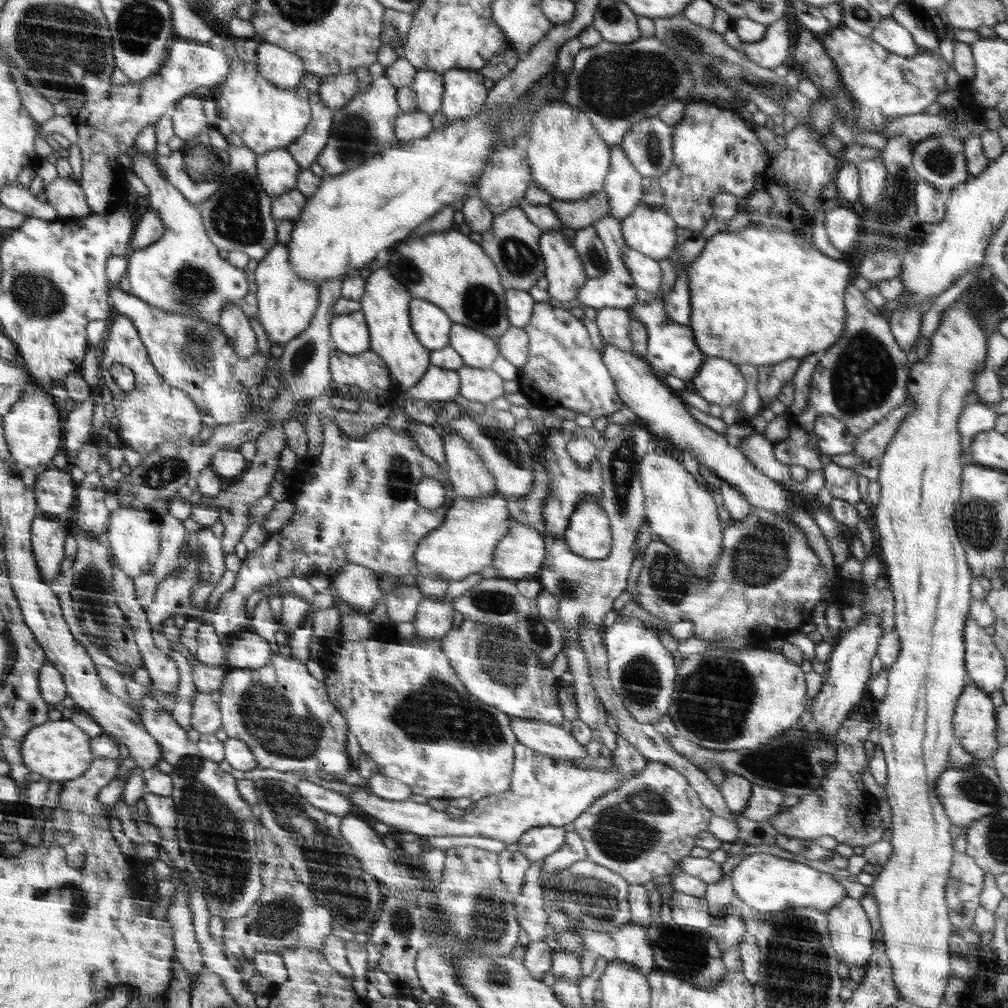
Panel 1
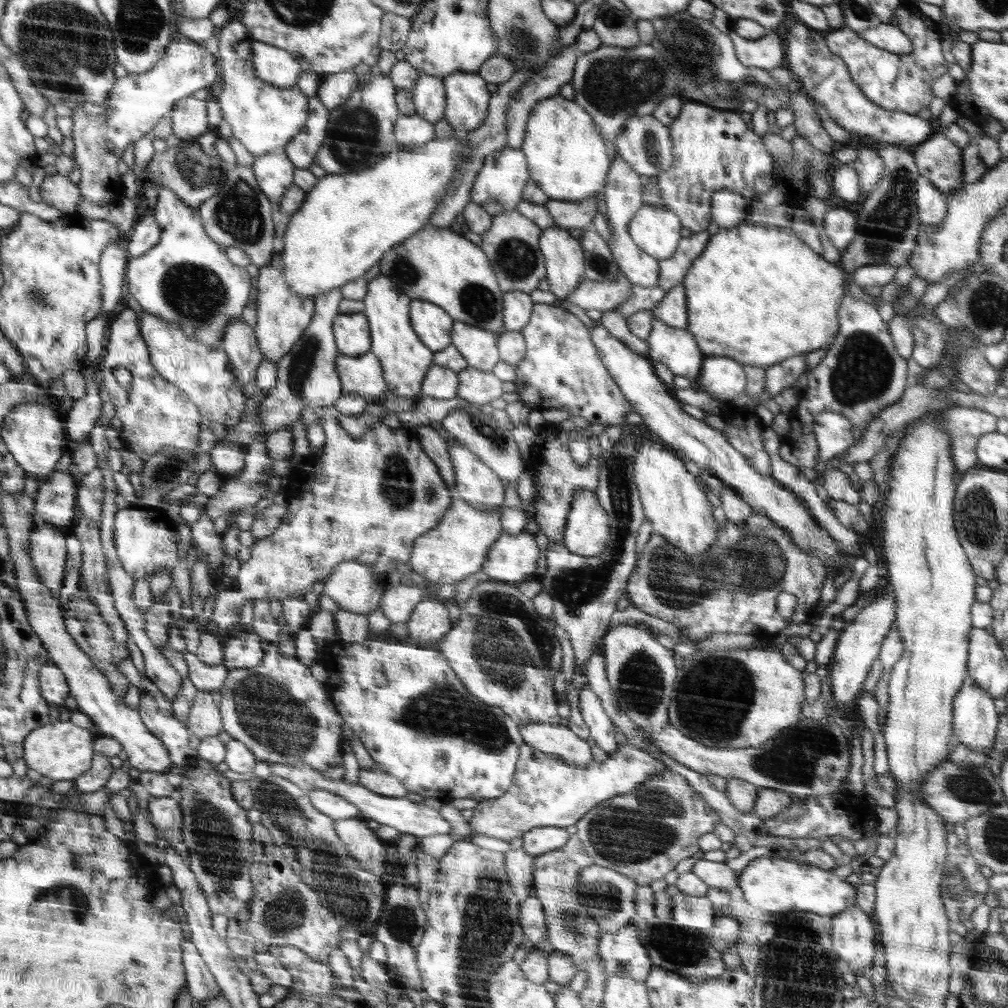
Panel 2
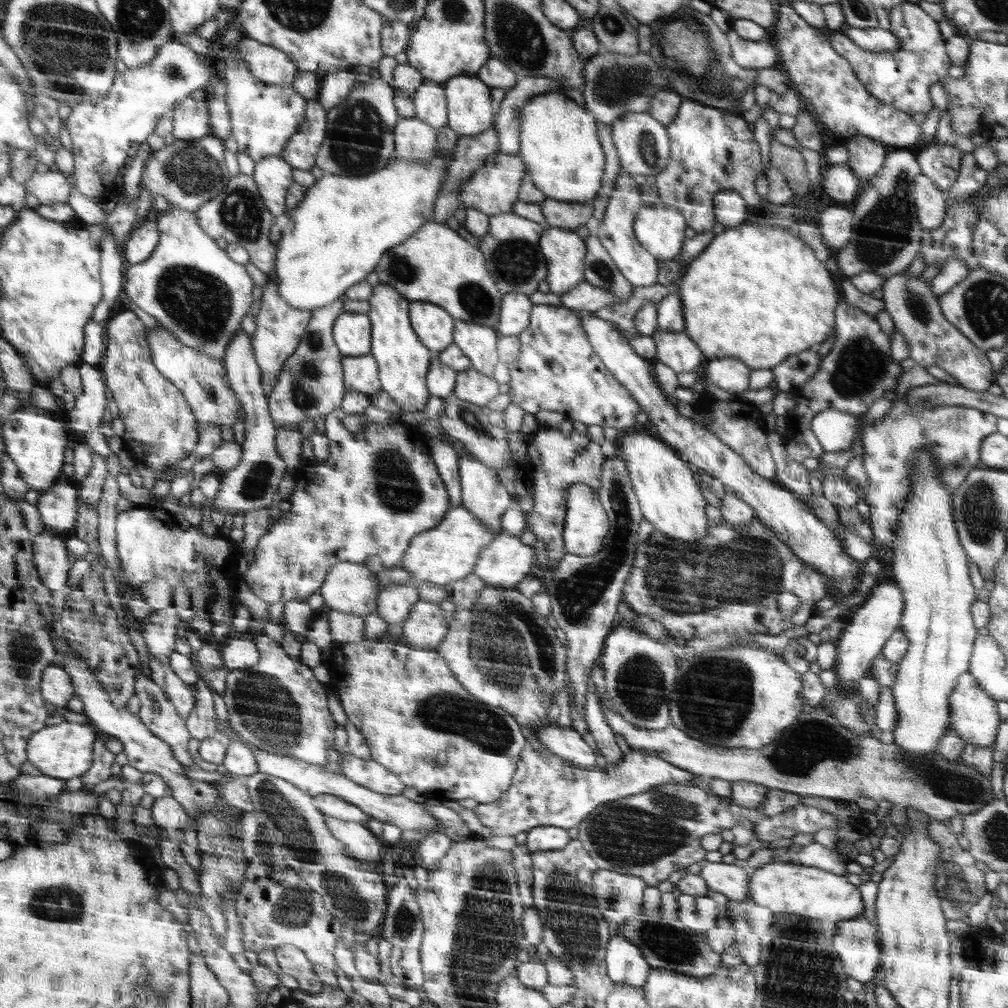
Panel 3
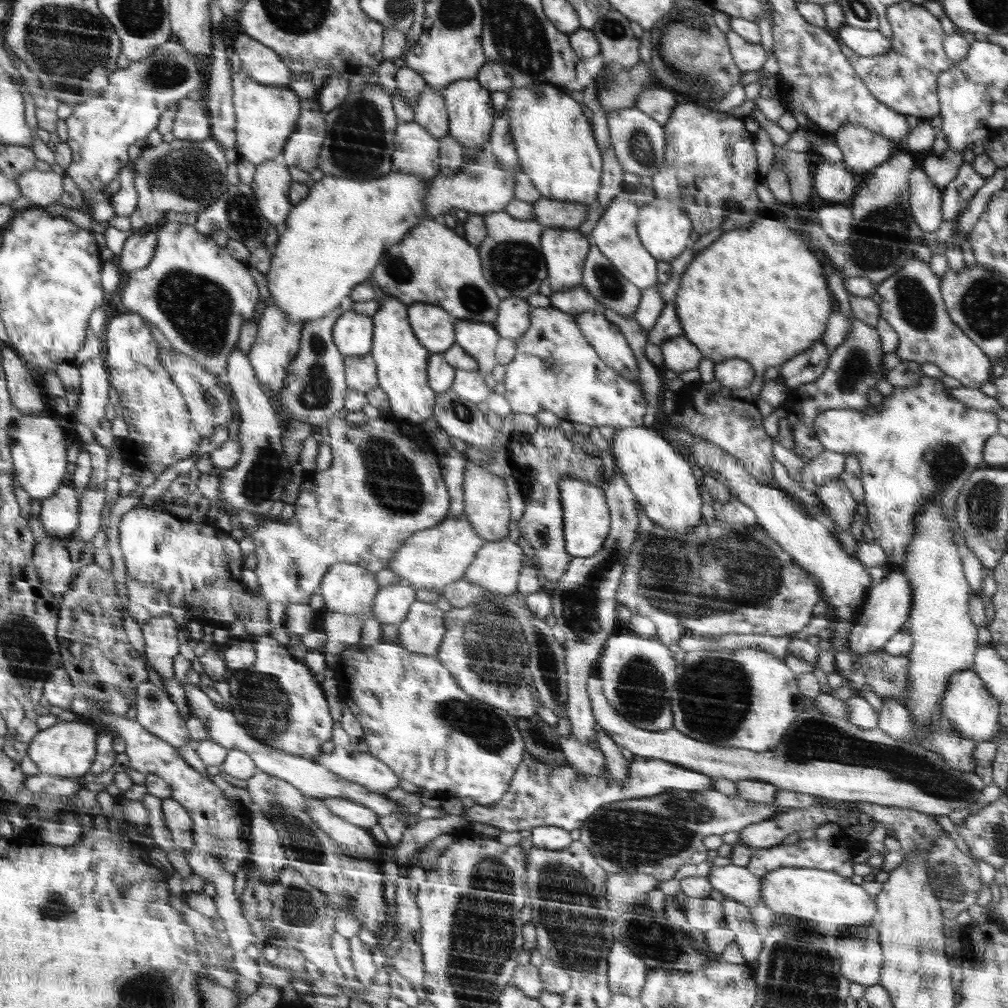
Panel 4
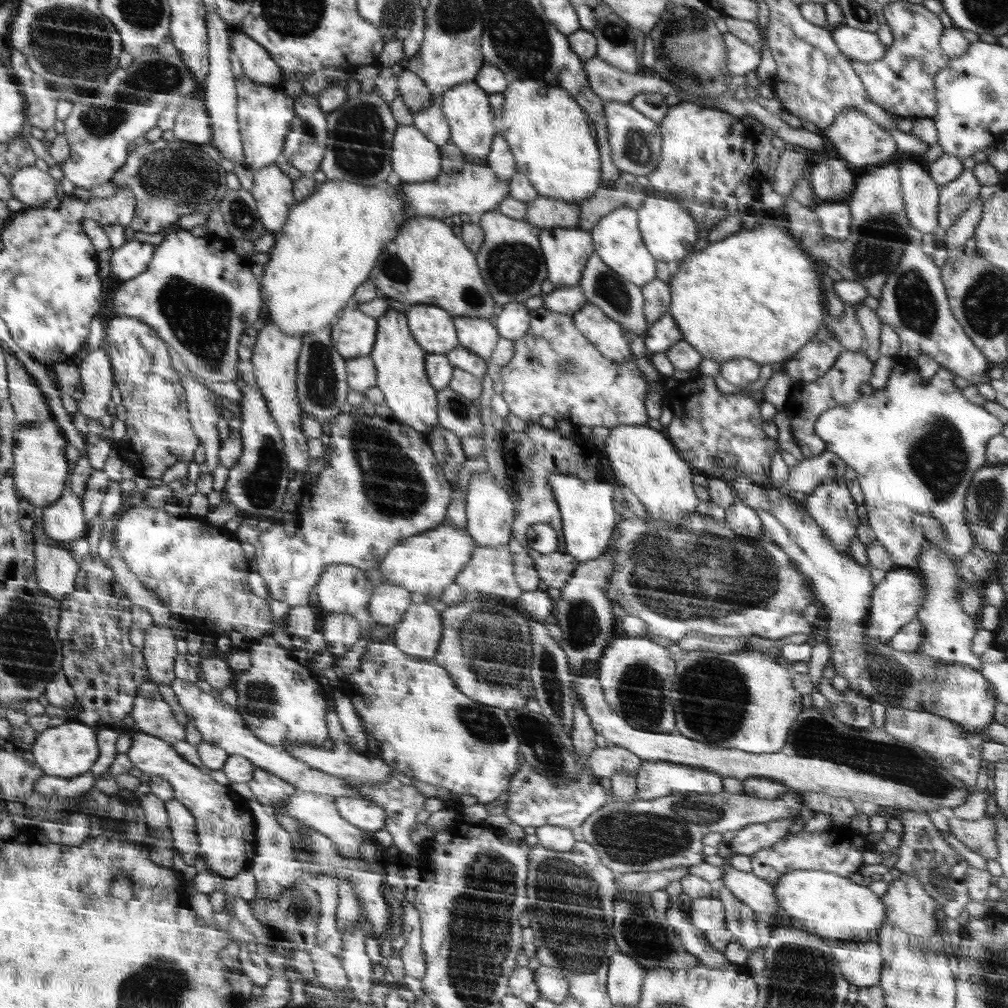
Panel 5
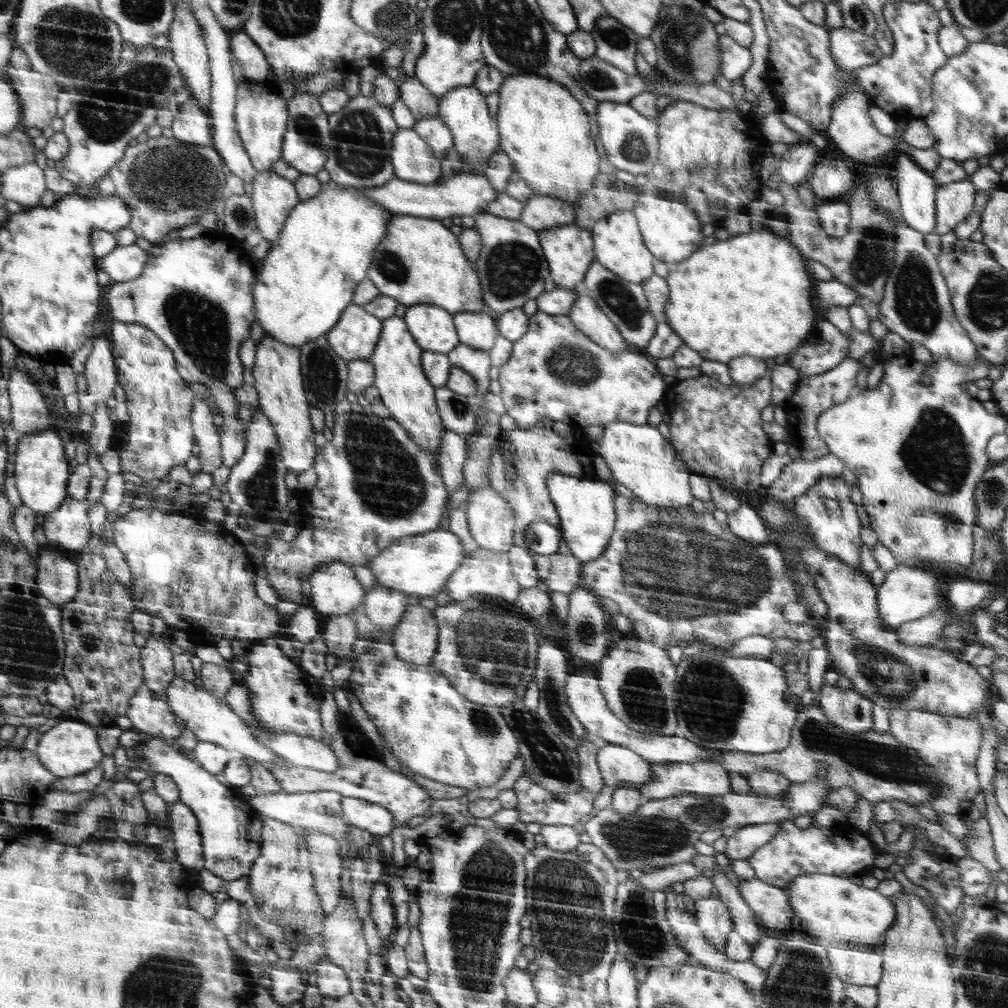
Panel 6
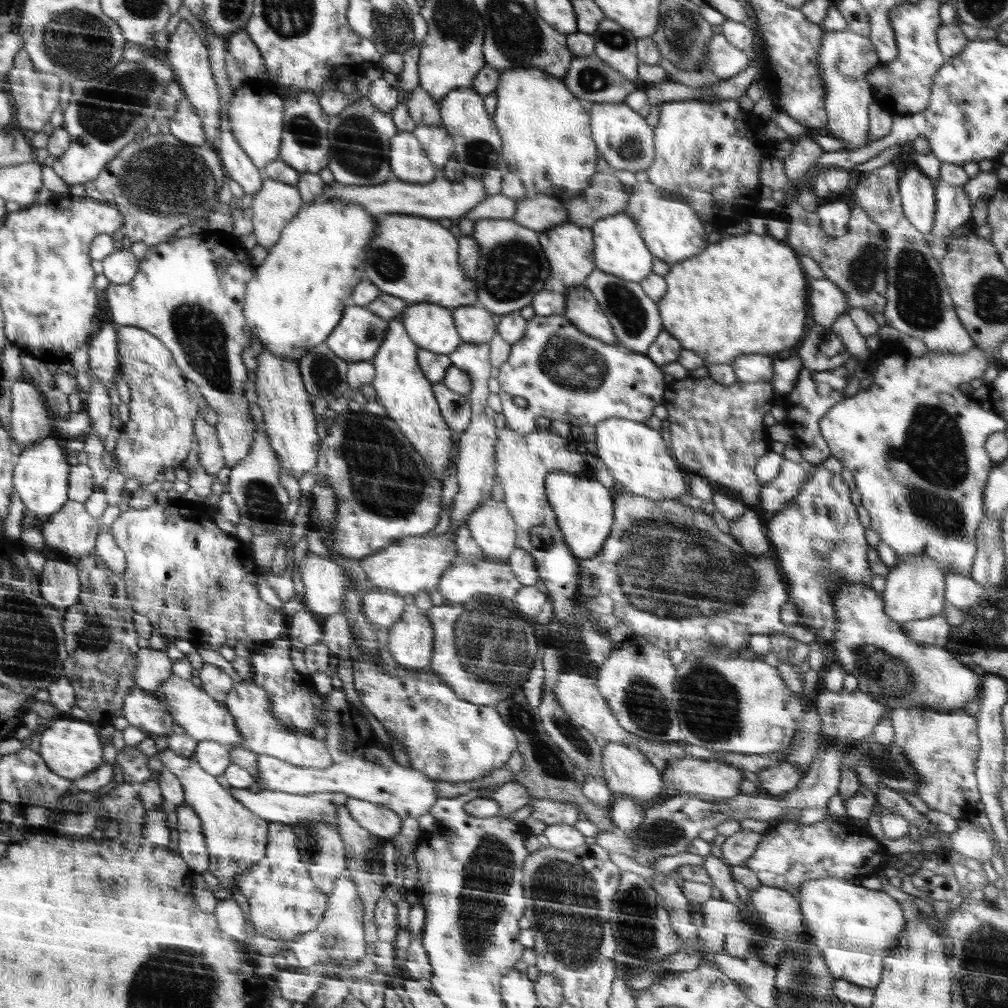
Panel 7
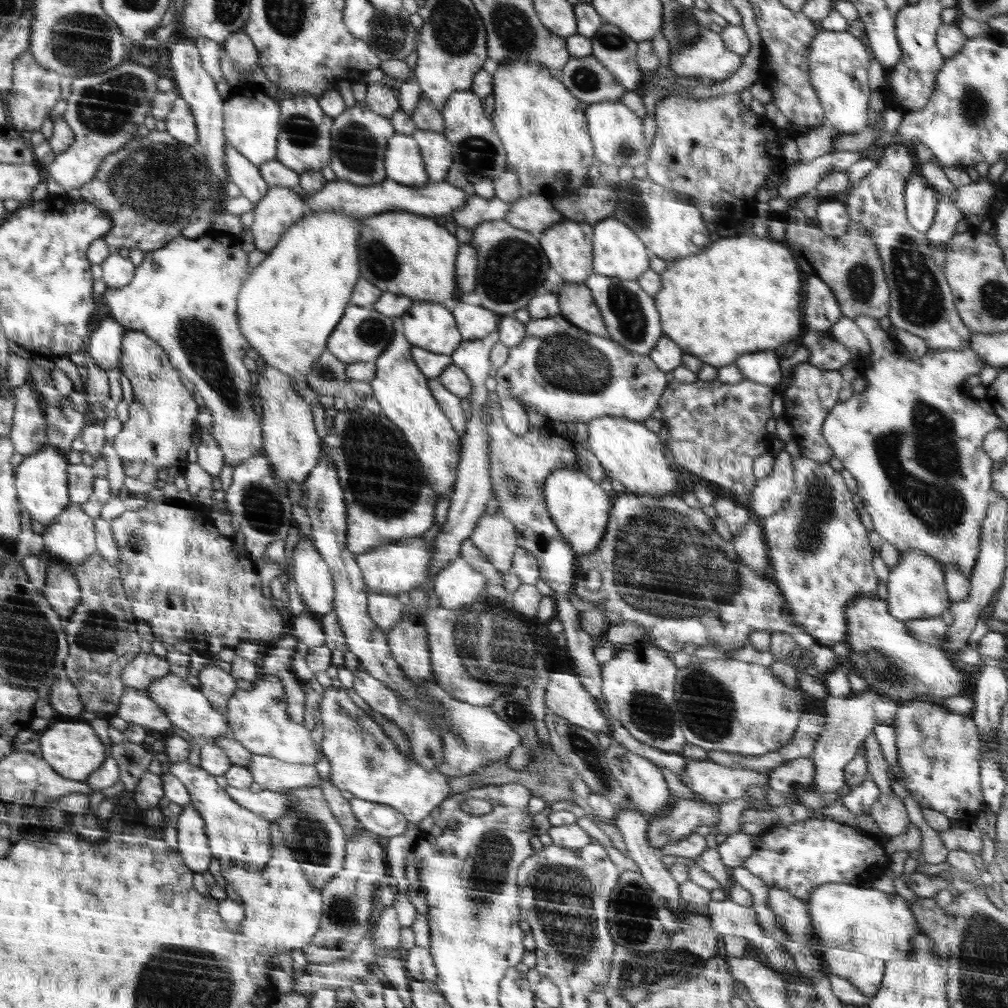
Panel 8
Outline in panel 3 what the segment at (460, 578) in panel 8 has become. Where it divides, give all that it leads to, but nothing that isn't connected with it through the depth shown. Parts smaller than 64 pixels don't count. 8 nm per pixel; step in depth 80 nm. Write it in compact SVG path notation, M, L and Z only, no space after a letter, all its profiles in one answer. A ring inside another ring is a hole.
M500 533L481 552L472 574L480 578L486 587L498 590L516 588L530 574L534 557L532 548L519 537Z

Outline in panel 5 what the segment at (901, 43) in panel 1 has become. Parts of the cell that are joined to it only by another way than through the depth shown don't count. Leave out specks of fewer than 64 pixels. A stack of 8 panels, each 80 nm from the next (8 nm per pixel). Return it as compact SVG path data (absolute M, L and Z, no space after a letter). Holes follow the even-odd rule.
M846 24L831 30L838 50L844 53L848 62L856 60L856 62L875 63L884 57L887 48L884 48L876 33L858 30Z

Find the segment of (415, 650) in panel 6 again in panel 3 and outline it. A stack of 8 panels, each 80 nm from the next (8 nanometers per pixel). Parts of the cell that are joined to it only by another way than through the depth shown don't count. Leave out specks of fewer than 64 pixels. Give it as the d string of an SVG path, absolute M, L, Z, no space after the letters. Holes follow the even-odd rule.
M416 602L410 615L403 622L403 638L412 648L436 650L450 630L444 612L438 604Z

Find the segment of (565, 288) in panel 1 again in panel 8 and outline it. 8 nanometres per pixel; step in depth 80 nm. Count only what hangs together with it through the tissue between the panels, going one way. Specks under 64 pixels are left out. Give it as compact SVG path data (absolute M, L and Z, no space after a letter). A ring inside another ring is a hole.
M587 222L554 224L538 239L563 282L582 282L594 274L594 234Z

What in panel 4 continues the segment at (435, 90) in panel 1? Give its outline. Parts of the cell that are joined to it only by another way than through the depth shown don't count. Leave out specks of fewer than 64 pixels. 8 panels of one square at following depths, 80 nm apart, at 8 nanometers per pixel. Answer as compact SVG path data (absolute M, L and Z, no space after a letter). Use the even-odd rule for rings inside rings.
M427 87L420 94L418 104L413 107L415 112L414 122L423 125L427 132L438 140L449 133L449 118L446 103L444 103L442 96L442 91L434 91Z

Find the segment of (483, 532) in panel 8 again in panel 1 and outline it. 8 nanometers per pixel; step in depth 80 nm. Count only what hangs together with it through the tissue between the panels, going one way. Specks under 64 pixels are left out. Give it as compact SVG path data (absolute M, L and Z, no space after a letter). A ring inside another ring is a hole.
M456 432L443 436L445 464L455 491L466 498L498 493L495 477L471 444Z

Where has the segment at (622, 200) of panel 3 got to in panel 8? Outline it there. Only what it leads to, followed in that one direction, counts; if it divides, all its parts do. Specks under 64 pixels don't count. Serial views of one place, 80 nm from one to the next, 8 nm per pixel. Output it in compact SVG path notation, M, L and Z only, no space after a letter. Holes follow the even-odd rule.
M612 216L606 217L595 224L594 233L594 274L618 277L625 282L638 280L650 267L650 250L640 240L639 235L627 224Z

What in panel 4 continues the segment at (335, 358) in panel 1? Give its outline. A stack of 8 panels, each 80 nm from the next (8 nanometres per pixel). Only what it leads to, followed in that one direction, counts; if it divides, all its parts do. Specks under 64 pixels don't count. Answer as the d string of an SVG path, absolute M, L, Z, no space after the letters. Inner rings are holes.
M370 353L364 356L344 357L344 364L348 391L366 393L378 386L377 368Z

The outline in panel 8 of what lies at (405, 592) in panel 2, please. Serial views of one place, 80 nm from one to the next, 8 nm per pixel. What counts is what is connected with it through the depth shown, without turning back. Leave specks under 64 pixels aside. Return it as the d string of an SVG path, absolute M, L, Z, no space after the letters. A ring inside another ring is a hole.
M370 593L367 610L384 632L388 632L403 616L403 604L394 595Z

